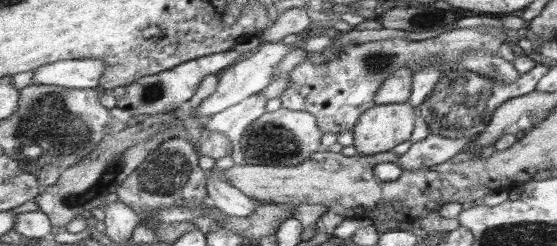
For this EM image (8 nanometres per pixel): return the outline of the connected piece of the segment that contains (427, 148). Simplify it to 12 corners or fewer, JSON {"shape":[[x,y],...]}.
{"shape":[[432,132],[411,145],[401,166],[439,165],[469,149],[476,138]]}

